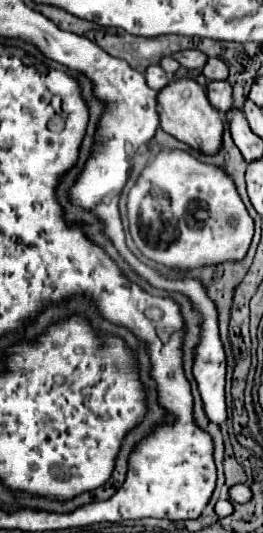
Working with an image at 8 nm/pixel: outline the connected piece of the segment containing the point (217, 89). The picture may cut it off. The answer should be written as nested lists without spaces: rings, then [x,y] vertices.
[[[226,80],[224,82],[208,82],[206,94],[208,94],[210,104],[214,108],[218,108],[220,112],[228,112],[232,108],[232,88]]]

